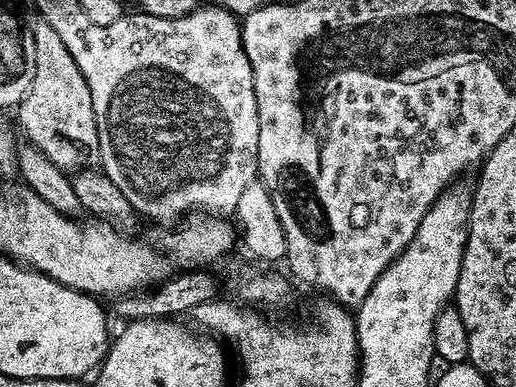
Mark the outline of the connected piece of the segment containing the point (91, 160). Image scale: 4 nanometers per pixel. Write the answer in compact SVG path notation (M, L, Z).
M43 21L34 25L34 81L30 81L30 89L20 100L19 111L24 139L64 172L87 171L99 164L98 125L86 77L82 77L82 69L70 57L62 37Z

